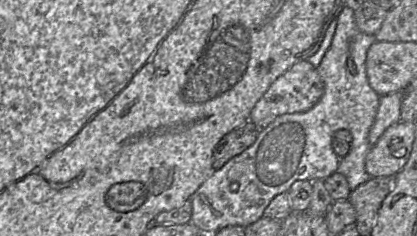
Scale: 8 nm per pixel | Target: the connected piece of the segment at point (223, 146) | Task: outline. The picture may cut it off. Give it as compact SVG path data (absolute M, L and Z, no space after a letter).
M248 121L229 132L216 145L212 156L214 170L223 167L231 158L242 153L252 145L259 133L259 128Z

